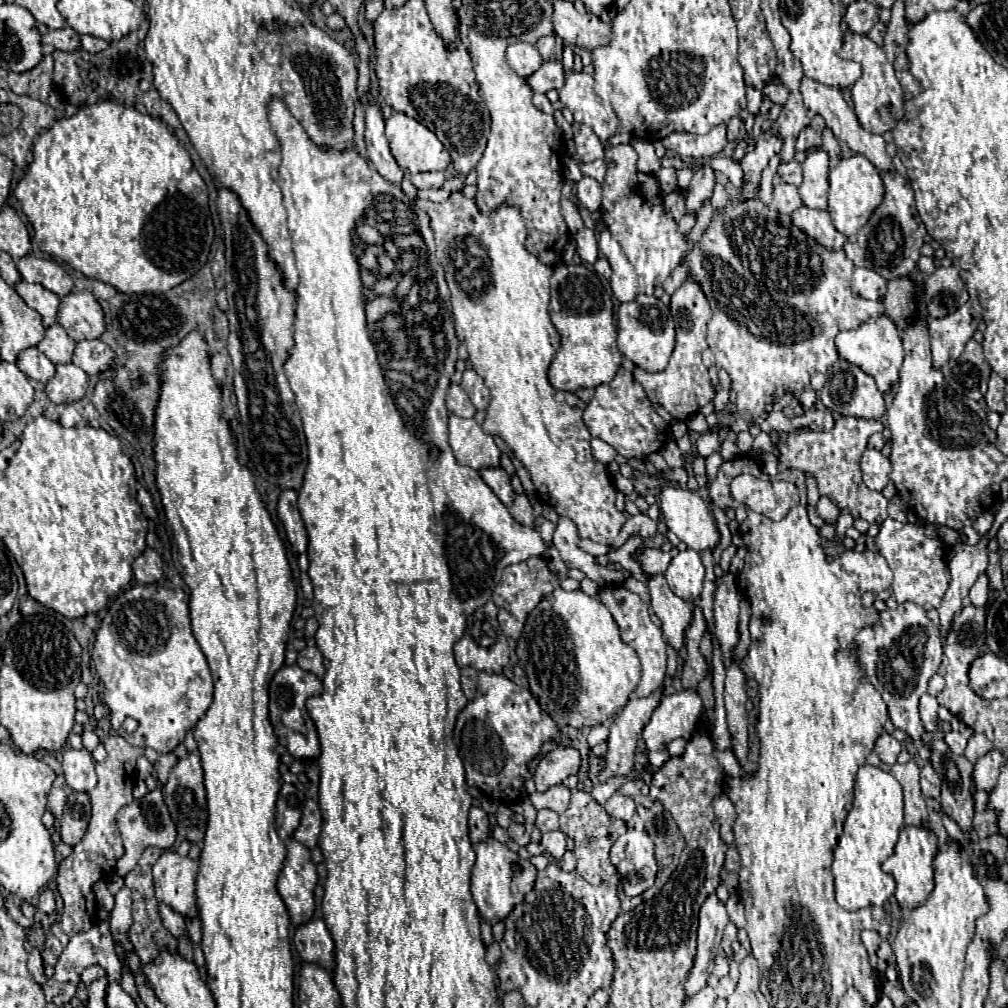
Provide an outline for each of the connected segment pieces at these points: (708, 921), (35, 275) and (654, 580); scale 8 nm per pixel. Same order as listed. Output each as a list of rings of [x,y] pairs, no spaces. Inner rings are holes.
[[[710,894],[700,908],[700,926],[698,926],[698,954],[690,976],[686,980],[686,998],[696,994],[706,986],[706,978],[712,972],[714,956],[722,942],[724,926],[728,924],[728,912],[716,894]]]
[[[28,254],[16,262],[16,268],[18,268],[22,280],[42,284],[44,288],[48,288],[50,292],[54,292],[58,296],[64,296],[74,288],[68,272],[54,260],[44,260],[44,258],[36,258],[36,256]]]
[[[662,574],[650,576],[648,590],[652,596],[650,608],[662,622],[662,634],[666,642],[680,652],[684,646],[684,632],[692,622],[692,608],[668,588]]]

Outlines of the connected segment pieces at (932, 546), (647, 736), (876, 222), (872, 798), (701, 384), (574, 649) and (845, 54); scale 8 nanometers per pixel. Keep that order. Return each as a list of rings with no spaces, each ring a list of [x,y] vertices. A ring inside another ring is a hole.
[[[886,518],[880,526],[874,546],[886,558],[888,566],[894,572],[890,584],[890,596],[896,602],[916,602],[924,610],[940,608],[940,600],[950,584],[950,570],[946,564],[946,544],[938,538],[936,530],[926,524],[904,524],[892,518]]]
[[[682,690],[664,696],[654,710],[650,722],[644,726],[644,740],[648,750],[660,750],[674,738],[690,738],[698,726],[702,712],[702,698],[696,690]]]
[[[884,170],[880,172],[884,180],[884,200],[874,210],[870,220],[864,228],[860,228],[858,234],[850,236],[844,244],[846,256],[854,262],[854,266],[870,268],[878,272],[886,280],[894,280],[900,276],[912,274],[916,268],[916,262],[920,258],[920,248],[924,244],[926,228],[914,210],[914,192],[904,176],[900,176],[896,170]]]
[[[864,764],[856,774],[852,810],[844,820],[844,830],[834,848],[832,874],[836,884],[836,900],[842,908],[860,910],[864,906],[882,906],[894,894],[896,882],[882,870],[882,862],[892,854],[902,826],[900,782],[890,772]]]
[[[684,282],[672,294],[670,312],[676,322],[676,348],[674,348],[674,354],[672,354],[666,370],[650,374],[646,370],[636,368],[634,378],[644,386],[650,402],[662,404],[672,414],[672,418],[686,420],[688,416],[696,414],[702,406],[712,402],[712,398],[716,396],[710,376],[708,376],[708,368],[702,364],[702,350],[708,346],[706,344],[706,324],[712,318],[712,310],[710,310],[708,300],[706,300],[704,292],[700,290],[700,286],[694,282]]]
[[[556,588],[552,594],[548,594],[548,598],[542,598],[524,624],[516,654],[526,670],[532,694],[558,726],[572,726],[580,730],[602,724],[628,702],[628,696],[634,692],[640,680],[640,660],[636,650],[622,642],[620,630],[608,608],[598,598],[588,596],[582,590],[566,592]]]
[[[846,32],[844,44],[840,50],[840,58],[854,60],[862,64],[862,76],[860,80],[852,86],[852,102],[856,116],[864,130],[874,132],[874,134],[884,134],[896,126],[896,122],[904,116],[904,98],[902,98],[902,86],[898,78],[894,76],[892,64],[886,60],[884,50],[872,42],[866,34],[856,34],[856,32]]]

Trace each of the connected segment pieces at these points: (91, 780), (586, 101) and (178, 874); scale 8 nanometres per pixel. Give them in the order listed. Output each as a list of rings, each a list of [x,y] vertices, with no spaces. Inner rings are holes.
[[[68,748],[62,756],[62,770],[64,770],[66,782],[72,790],[90,792],[96,786],[94,760],[86,748],[82,748],[82,750]]]
[[[566,72],[566,84],[558,92],[560,102],[574,114],[580,112],[582,124],[590,126],[594,134],[606,144],[618,134],[618,118],[608,102],[594,92],[594,78],[584,72]]]
[[[164,850],[152,868],[158,902],[168,904],[182,916],[196,916],[196,874],[198,862],[174,850]]]

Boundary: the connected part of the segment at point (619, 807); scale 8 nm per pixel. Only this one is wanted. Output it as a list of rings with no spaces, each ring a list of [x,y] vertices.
[[[614,792],[610,796],[610,800],[606,802],[606,812],[610,816],[616,816],[616,818],[622,818],[624,822],[628,822],[632,818],[632,814],[636,812],[636,806],[634,806],[634,800],[630,796],[624,796],[620,792]]]

